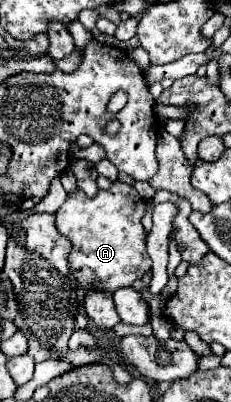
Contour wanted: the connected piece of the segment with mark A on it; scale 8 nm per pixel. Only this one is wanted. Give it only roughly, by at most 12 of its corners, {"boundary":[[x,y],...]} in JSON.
{"boundary":[[121,181],[55,213],[87,291],[151,271],[145,203]]}

